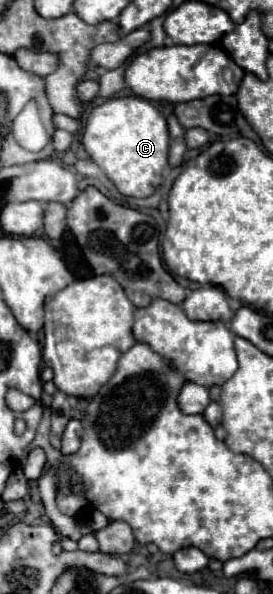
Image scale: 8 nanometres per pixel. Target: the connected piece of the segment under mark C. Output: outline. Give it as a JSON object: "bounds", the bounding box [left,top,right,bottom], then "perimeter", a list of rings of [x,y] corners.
{"bounds":[82,96,168,198],"perimeter":[[[126,96],[96,106],[86,120],[82,144],[90,160],[106,172],[120,194],[148,198],[160,186],[162,170],[168,164],[168,128],[162,112],[148,100]]]}

